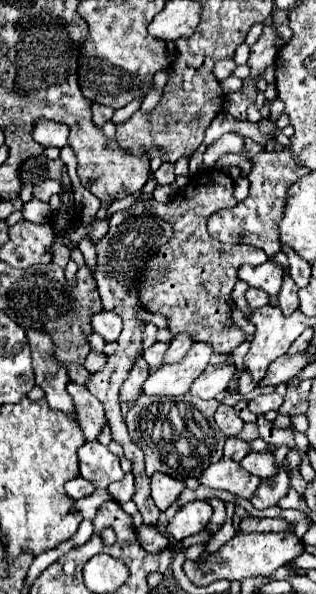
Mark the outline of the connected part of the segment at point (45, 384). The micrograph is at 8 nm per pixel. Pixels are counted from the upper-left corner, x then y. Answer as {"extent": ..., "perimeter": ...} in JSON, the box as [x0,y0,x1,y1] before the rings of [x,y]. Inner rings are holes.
{"extent":[26,330,74,414],"perimeter":[[[26,330],[26,338],[32,350],[36,384],[44,390],[44,398],[50,408],[74,414],[74,402],[66,392],[66,384],[70,382],[66,368],[54,356],[54,340],[46,330]]]}

